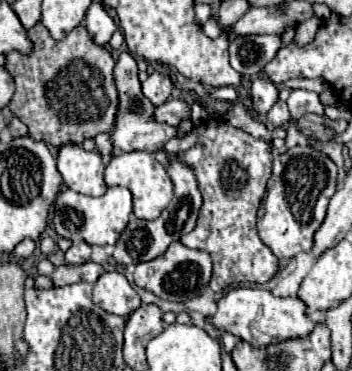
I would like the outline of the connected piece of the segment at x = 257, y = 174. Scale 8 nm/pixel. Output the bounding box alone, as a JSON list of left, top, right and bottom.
[170,119,278,293]

